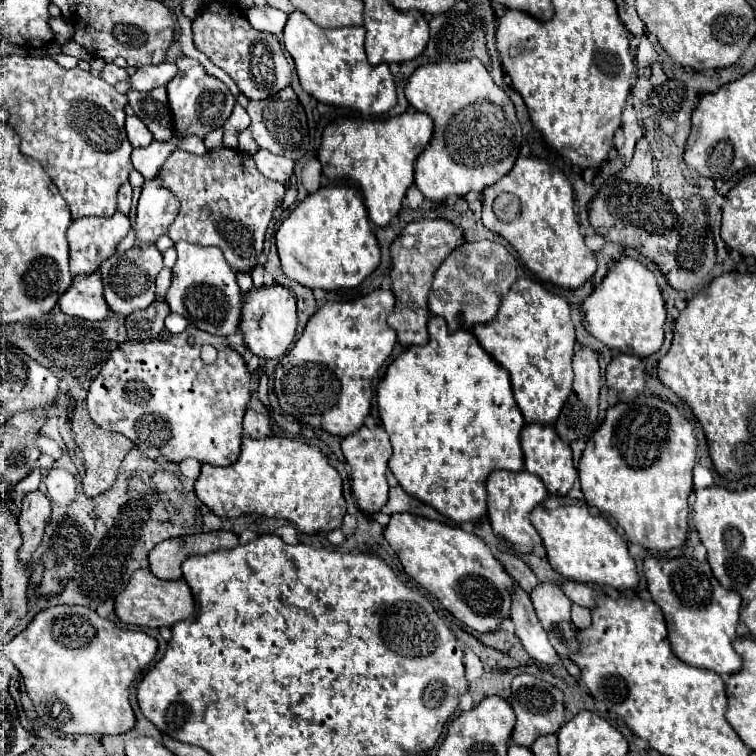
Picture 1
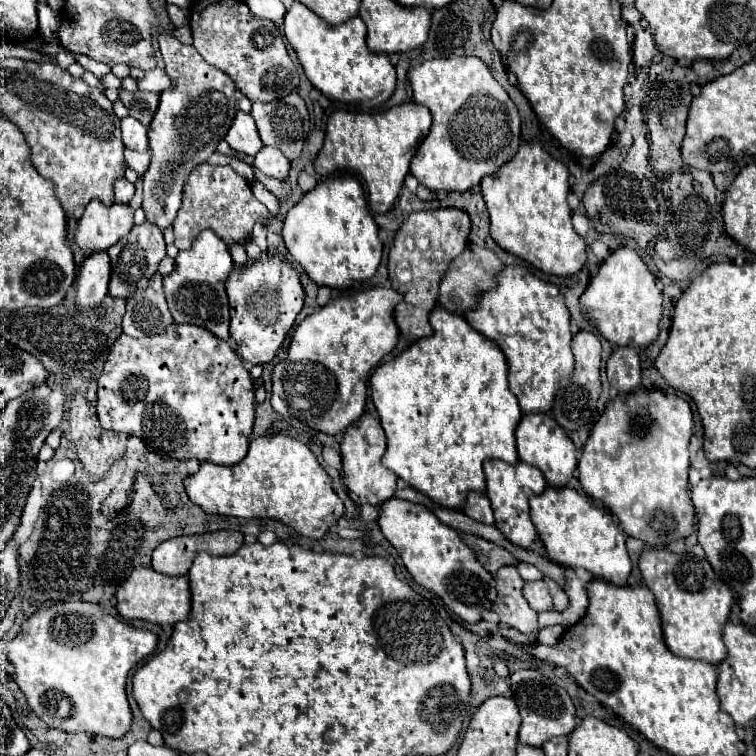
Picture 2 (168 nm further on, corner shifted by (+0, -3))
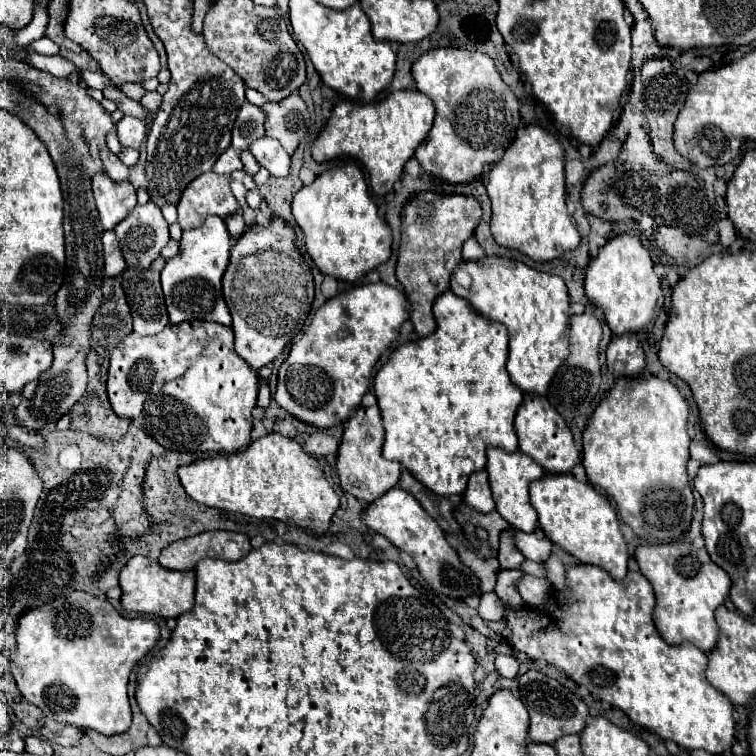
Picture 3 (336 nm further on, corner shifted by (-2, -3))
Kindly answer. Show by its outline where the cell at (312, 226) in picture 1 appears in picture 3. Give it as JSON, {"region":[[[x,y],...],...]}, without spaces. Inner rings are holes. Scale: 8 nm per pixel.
{"region":[[[343,162],[319,174],[295,194],[291,208],[305,234],[307,252],[323,274],[354,283],[389,260],[393,242],[391,228],[379,218],[363,170],[355,162]]]}

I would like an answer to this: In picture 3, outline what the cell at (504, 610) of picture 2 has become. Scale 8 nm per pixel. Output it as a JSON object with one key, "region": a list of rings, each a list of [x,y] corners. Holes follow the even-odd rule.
{"region":[[[507,528],[507,530],[503,530],[501,532],[501,546],[499,546],[499,562],[501,562],[501,568],[505,568],[505,570],[511,570],[511,568],[519,568],[521,566],[521,562],[525,560],[523,558],[523,554],[519,552],[519,548],[515,546],[515,542],[513,542],[513,528]]]}

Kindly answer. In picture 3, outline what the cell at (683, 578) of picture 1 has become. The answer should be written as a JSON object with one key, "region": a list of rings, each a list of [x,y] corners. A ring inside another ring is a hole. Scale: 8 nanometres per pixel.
{"region":[[[669,542],[669,544],[641,544],[635,548],[635,560],[639,564],[641,574],[651,582],[655,590],[655,610],[653,610],[653,622],[657,626],[657,632],[661,638],[669,644],[683,644],[693,642],[699,650],[709,652],[719,638],[719,626],[715,622],[715,610],[723,604],[723,600],[729,596],[731,580],[707,554],[705,548],[693,548],[689,542]]]}

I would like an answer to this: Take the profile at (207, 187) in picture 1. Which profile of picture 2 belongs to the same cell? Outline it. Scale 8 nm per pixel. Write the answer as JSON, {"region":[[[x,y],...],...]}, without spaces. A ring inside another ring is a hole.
{"region":[[[199,164],[191,170],[185,188],[183,188],[183,204],[179,208],[179,214],[173,222],[175,230],[175,246],[179,250],[187,250],[193,246],[197,236],[211,228],[227,246],[233,244],[247,244],[251,240],[253,226],[267,224],[269,210],[253,196],[251,184],[239,176],[229,164],[227,166],[211,166],[211,164]]]}

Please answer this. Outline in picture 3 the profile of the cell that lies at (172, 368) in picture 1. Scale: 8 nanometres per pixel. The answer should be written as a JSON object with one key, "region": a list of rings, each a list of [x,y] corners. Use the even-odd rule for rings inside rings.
{"region":[[[181,322],[177,326],[167,324],[163,332],[155,334],[155,336],[139,336],[139,334],[129,334],[121,346],[117,346],[111,352],[111,366],[109,366],[109,380],[107,380],[107,392],[109,392],[109,402],[113,406],[113,410],[119,410],[121,418],[129,418],[129,420],[139,420],[143,424],[143,430],[147,434],[151,434],[161,446],[169,448],[169,450],[177,450],[177,452],[237,452],[245,446],[249,446],[251,442],[251,410],[255,408],[257,402],[257,374],[251,370],[251,366],[245,364],[245,360],[233,350],[233,330],[229,326],[221,326],[217,322]],[[203,328],[205,330],[205,338],[197,338],[195,330]]]}

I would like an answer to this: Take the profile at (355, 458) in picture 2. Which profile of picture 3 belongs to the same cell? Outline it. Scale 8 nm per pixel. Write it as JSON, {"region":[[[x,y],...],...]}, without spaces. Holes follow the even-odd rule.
{"region":[[[359,406],[345,424],[345,432],[337,450],[335,468],[341,480],[341,488],[353,494],[357,500],[363,500],[363,504],[371,504],[399,482],[401,464],[395,460],[385,460],[381,456],[381,446],[383,446],[383,424],[379,408]]]}

